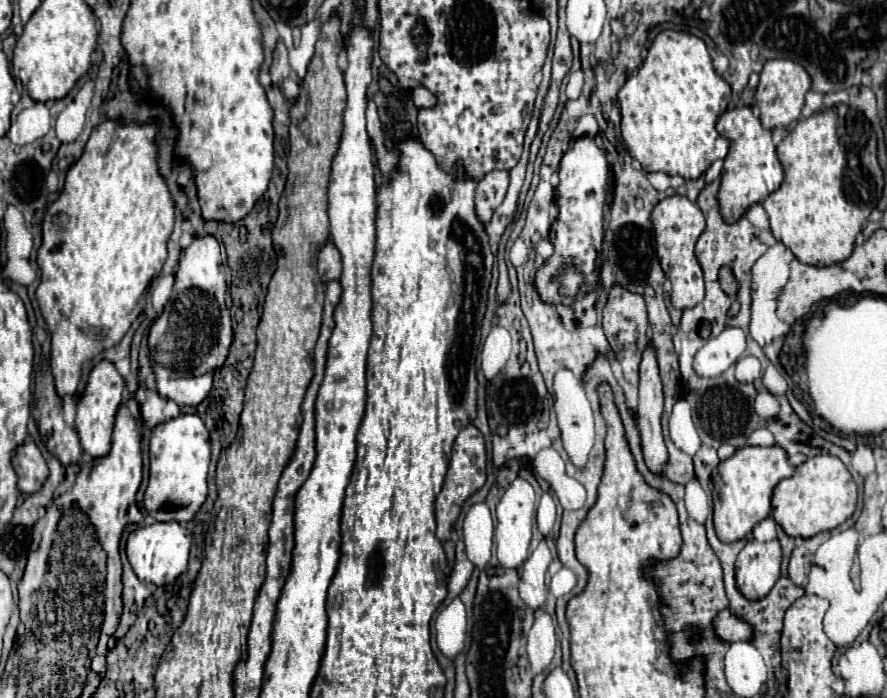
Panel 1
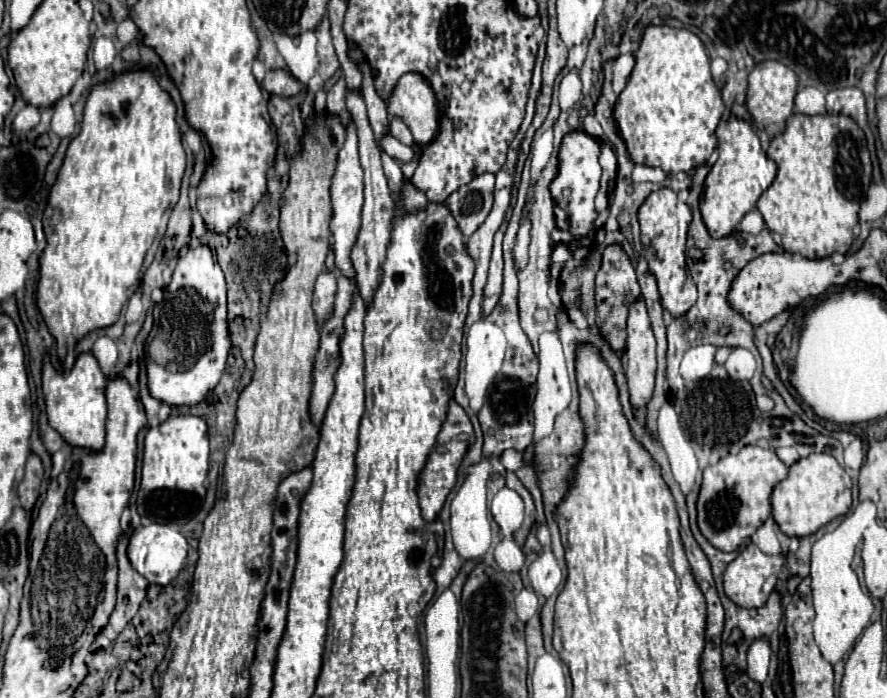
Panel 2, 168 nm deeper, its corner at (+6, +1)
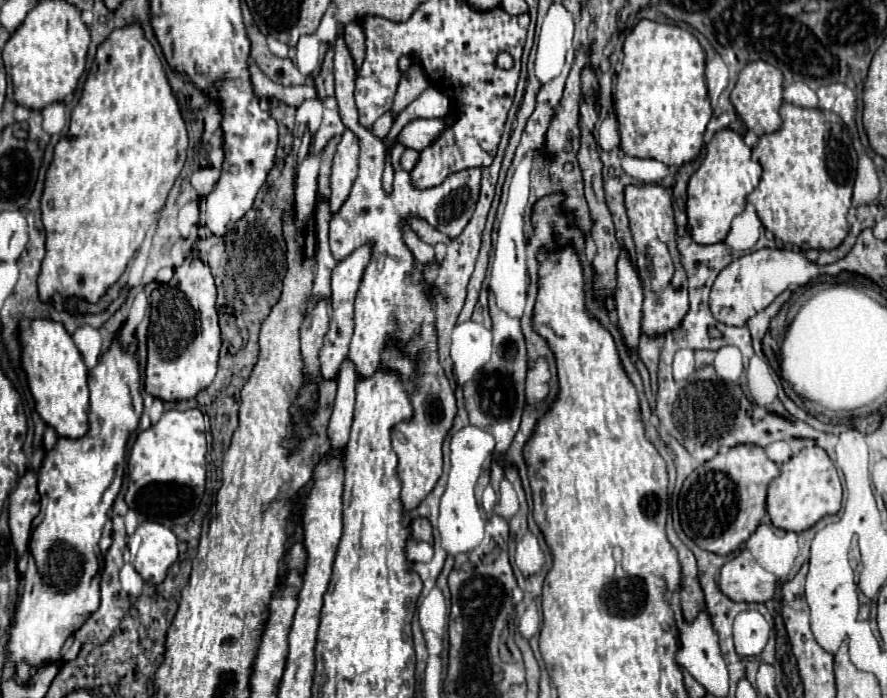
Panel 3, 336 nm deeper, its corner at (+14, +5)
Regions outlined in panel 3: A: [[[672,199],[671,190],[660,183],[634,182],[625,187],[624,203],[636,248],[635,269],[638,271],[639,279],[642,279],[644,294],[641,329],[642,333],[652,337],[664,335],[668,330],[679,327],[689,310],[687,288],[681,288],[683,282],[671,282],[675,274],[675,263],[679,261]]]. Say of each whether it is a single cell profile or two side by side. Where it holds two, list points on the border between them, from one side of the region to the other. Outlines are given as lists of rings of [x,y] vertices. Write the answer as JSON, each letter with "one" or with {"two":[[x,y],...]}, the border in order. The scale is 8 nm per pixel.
{"A":"one"}

